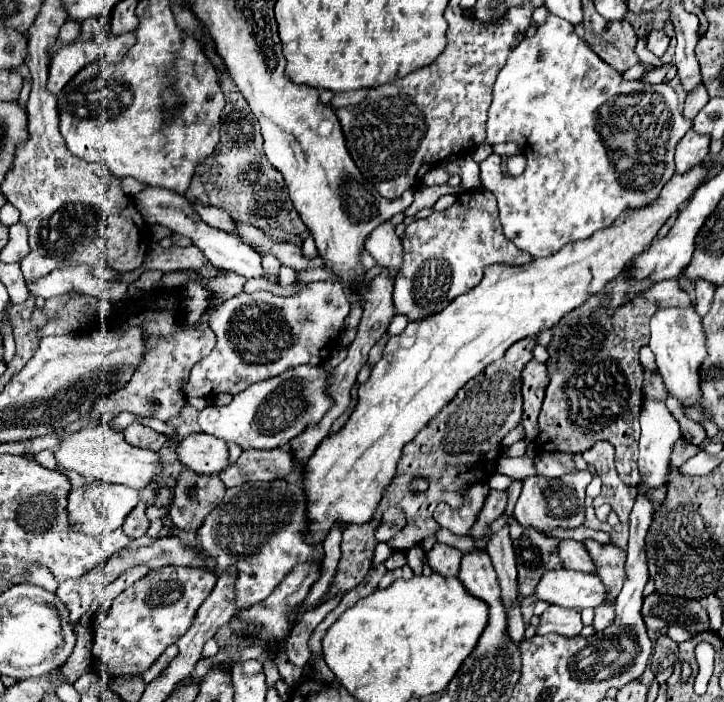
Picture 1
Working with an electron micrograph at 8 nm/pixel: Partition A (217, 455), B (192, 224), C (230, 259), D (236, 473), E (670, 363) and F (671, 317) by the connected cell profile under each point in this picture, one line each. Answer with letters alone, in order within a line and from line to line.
A
B C
D
E F

